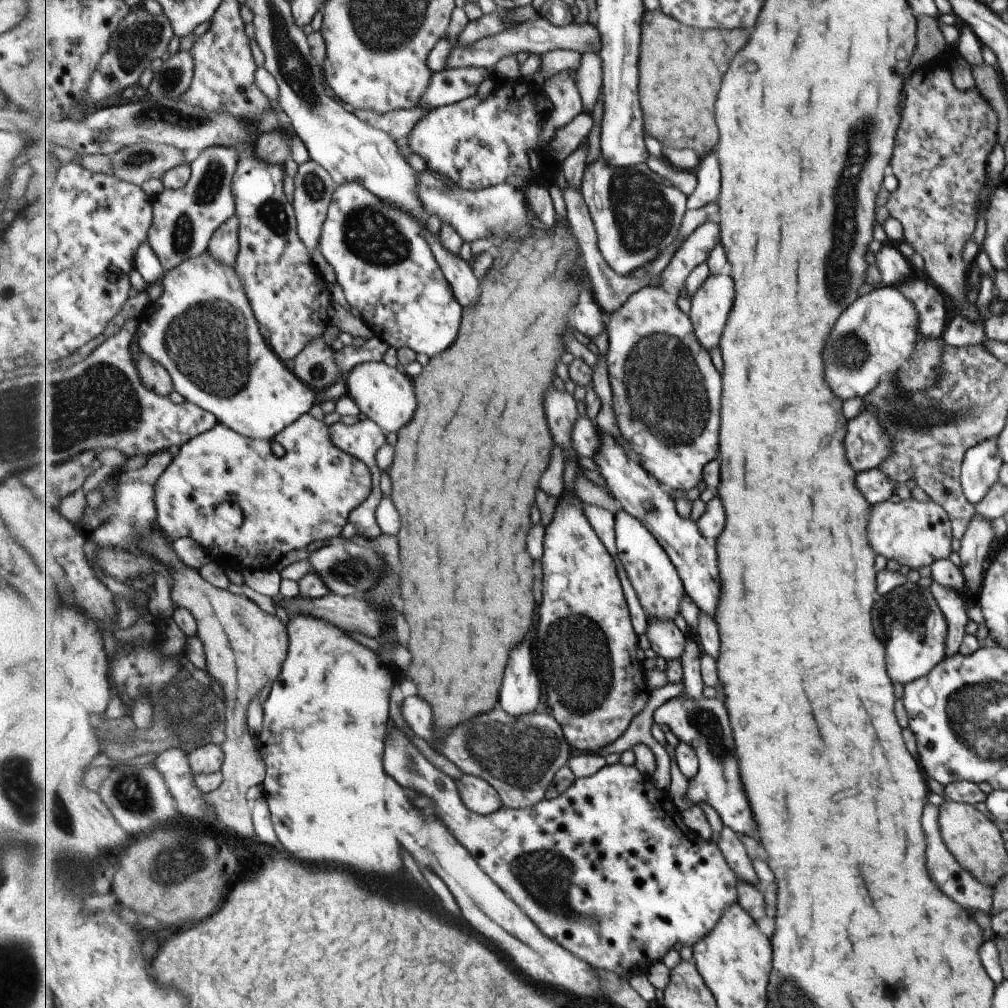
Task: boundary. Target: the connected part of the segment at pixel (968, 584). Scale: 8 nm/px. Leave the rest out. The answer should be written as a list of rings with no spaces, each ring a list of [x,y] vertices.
[[[974,512],[973,518],[969,520],[967,528],[960,538],[958,556],[960,566],[958,567],[965,580],[965,588],[975,592],[980,588],[983,578],[983,562],[989,556],[991,542],[996,537],[996,531],[991,520],[983,520]]]

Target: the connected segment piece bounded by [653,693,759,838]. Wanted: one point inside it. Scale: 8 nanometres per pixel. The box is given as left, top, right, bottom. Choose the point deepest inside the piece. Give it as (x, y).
(704, 723)

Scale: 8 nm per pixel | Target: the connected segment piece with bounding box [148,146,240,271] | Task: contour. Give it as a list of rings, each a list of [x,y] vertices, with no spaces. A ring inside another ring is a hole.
[[[213,147],[207,149],[199,158],[190,163],[192,168],[189,184],[179,190],[165,189],[157,195],[155,201],[155,227],[150,228],[148,235],[149,246],[159,257],[167,271],[177,268],[185,259],[195,258],[208,252],[211,239],[219,227],[236,215],[237,204],[232,190],[232,180],[234,179],[238,162],[240,161],[240,151],[235,147]]]

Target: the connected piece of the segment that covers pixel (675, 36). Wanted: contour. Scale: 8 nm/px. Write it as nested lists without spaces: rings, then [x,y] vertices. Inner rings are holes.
[[[662,9],[646,11],[641,48],[641,100],[646,132],[664,147],[693,149],[701,159],[719,144],[715,102],[729,62],[749,42],[747,30],[685,26]]]

